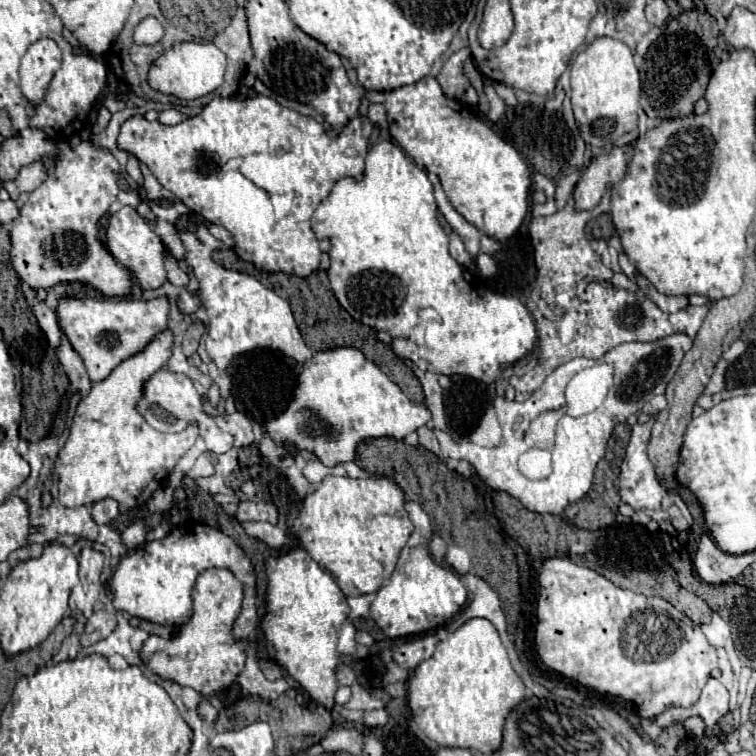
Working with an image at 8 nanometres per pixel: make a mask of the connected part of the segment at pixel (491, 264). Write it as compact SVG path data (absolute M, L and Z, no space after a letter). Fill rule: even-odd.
M479 254L475 262L477 262L477 270L479 270L479 274L481 274L483 278L491 278L491 276L495 276L495 272L497 272L497 264L495 264L495 260L493 260L489 254Z

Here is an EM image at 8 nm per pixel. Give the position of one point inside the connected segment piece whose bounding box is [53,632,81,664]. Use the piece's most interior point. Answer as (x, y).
(69, 650)

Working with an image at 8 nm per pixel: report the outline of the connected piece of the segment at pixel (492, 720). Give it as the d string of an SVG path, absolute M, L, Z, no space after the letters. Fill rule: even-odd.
M471 618L447 640L441 640L435 654L423 660L409 678L407 702L411 708L410 730L429 748L440 747L469 748L483 754L493 754L501 746L501 730L505 716L525 698L525 686L517 672L513 670L507 650L499 638L497 628L485 618Z

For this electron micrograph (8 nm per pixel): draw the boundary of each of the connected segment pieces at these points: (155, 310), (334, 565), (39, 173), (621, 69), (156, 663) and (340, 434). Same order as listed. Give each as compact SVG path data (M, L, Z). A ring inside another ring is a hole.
M85 298L85 300L63 300L59 304L59 310L57 310L57 322L61 326L61 330L67 334L69 342L73 344L73 348L79 352L79 356L83 358L83 364L89 372L89 378L91 382L101 382L105 380L111 370L125 358L137 354L139 350L143 350L147 346L147 342L159 332L159 330L165 330L167 328L167 314L169 314L169 302L165 298L157 298L157 300L113 300L113 298L105 298L105 300L91 300L91 298Z
M327 476L315 492L307 494L299 510L299 542L327 572L345 596L377 594L389 582L399 552L413 532L405 512L405 494L389 478L353 480Z
M37 160L19 170L15 184L17 184L19 192L33 192L35 188L39 188L45 182L45 178L47 178L47 168L41 160Z
M595 38L571 64L571 104L581 138L597 148L613 146L623 134L637 128L641 80L631 48L617 38Z
M207 570L195 582L193 616L181 626L175 638L149 636L139 650L139 656L147 670L153 674L189 686L201 696L225 698L225 690L231 688L237 676L245 668L247 644L253 638L239 640L233 636L233 622L237 620L243 604L243 584L229 570Z
M335 348L335 350L323 350L315 352L313 358L309 358L303 364L303 370L297 378L297 384L293 388L293 398L285 412L265 422L265 430L269 438L283 446L295 446L297 450L313 452L325 466L333 468L343 462L355 460L355 450L365 438L379 438L379 436L391 436L397 440L403 440L407 434L419 430L431 420L431 412L425 404L413 404L399 388L397 384L383 374L371 360L367 360L357 348Z

